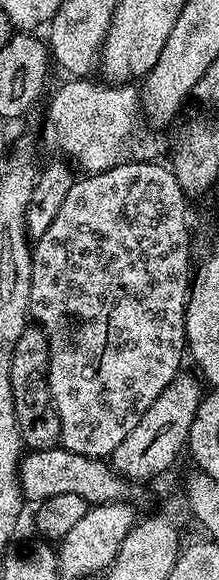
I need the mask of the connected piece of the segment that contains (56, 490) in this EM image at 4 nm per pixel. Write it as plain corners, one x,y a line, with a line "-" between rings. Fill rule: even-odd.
61,446
27,451
18,466
18,480
27,501
41,502
56,498
56,494
80,494
90,506
116,504
127,499
126,477
119,476
105,459
76,454

